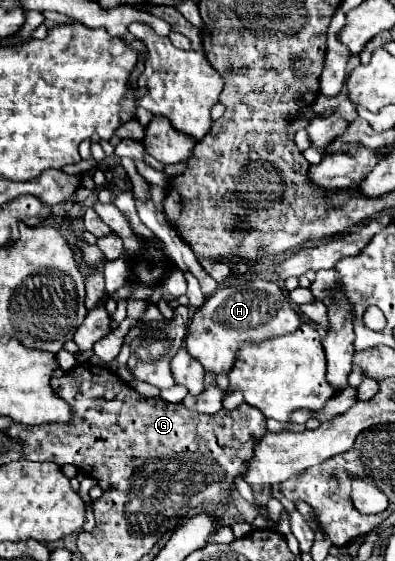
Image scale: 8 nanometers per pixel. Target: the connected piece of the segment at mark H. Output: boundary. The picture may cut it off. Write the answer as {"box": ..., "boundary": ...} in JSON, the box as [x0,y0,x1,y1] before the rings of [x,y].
{"box":[185,279,301,375],"boundary":[[[265,279],[243,281],[239,285],[223,285],[217,293],[207,297],[203,307],[199,307],[189,323],[189,333],[185,337],[185,349],[189,355],[203,365],[207,373],[227,375],[239,357],[241,347],[247,339],[261,343],[263,339],[289,335],[301,325],[301,317],[289,303],[287,293],[275,283]]]}

